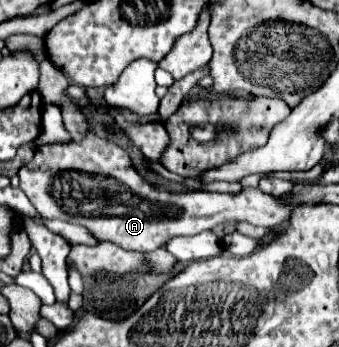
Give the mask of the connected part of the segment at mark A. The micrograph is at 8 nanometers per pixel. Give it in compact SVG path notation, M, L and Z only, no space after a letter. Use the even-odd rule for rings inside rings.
M85 132L81 142L37 146L31 162L19 170L21 190L45 218L59 218L87 226L99 242L113 242L123 250L151 252L175 236L195 236L217 224L247 220L255 226L283 226L289 206L263 194L259 188L243 188L241 194L215 194L207 190L171 192L167 186L153 186L133 166L133 160L119 144L99 138L99 132Z

